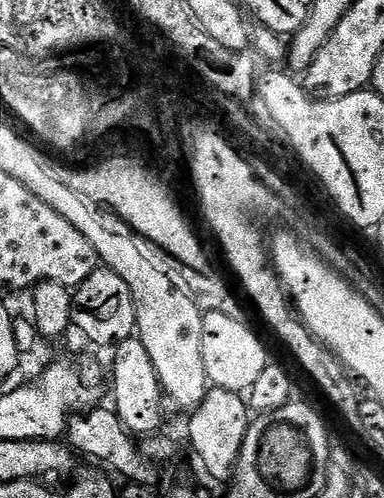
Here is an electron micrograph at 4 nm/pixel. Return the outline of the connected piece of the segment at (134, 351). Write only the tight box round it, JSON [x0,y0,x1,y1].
[108,337,164,437]

